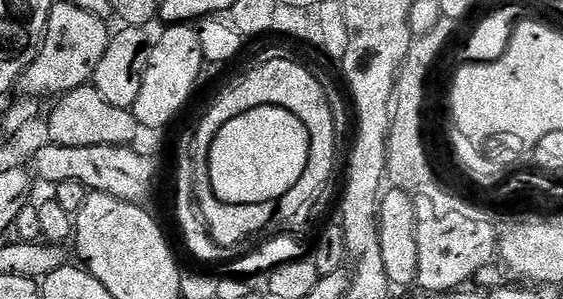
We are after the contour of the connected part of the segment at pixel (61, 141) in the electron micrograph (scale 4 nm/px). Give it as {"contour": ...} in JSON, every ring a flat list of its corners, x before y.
{"contour":[[95,86,75,88,64,93,55,101,52,113,48,116,48,137,58,146,125,146,133,143,138,125,131,111,118,106,110,106]]}

